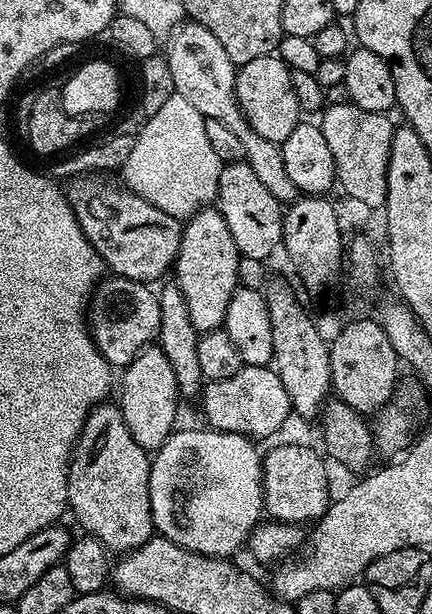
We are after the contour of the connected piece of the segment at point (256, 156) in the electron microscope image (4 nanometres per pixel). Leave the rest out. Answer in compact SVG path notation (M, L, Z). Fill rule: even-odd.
M184 22L170 37L169 43L171 45L165 49L165 55L169 70L173 73L175 95L186 98L203 117L217 118L217 122L222 122L227 129L233 130L241 146L245 146L243 159L249 166L253 166L257 178L264 183L269 194L273 194L273 198L280 202L294 201L297 193L289 173L285 170L282 147L269 142L269 138L261 138L261 134L257 134L244 118L235 93L237 66L229 58L229 54L225 54L221 42L217 42L217 38L213 38L213 34L205 30L205 26Z

